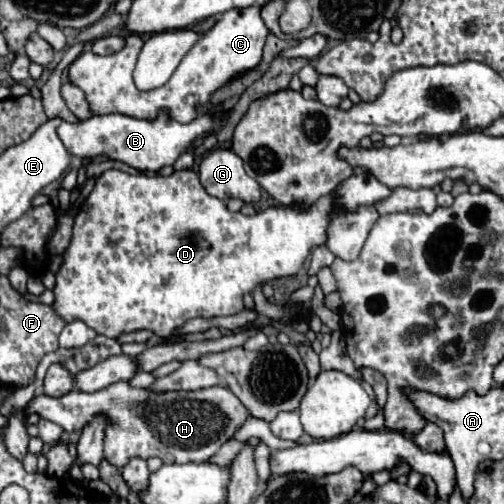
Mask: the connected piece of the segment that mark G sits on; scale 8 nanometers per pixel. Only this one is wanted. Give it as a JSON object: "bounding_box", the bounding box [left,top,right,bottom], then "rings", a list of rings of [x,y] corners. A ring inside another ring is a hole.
{"bounding_box":[199,149,261,203],"rings":[[[231,149],[205,153],[199,163],[199,181],[205,191],[217,199],[241,199],[245,203],[255,203],[261,197],[261,187],[245,173],[241,157]]]}

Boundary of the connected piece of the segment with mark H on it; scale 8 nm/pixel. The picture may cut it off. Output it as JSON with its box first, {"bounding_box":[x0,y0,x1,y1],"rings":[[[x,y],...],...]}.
{"bounding_box":[23,381,249,467],"rings":[[[125,381],[95,393],[73,389],[63,397],[35,395],[23,411],[37,413],[69,433],[83,429],[99,413],[107,415],[113,425],[105,431],[105,459],[117,467],[125,465],[129,457],[159,457],[163,463],[205,463],[249,415],[245,405],[221,385],[199,391],[149,393],[147,389],[129,387]]]}

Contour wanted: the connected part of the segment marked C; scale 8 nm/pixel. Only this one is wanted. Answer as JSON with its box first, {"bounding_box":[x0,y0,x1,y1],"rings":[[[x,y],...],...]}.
{"bounding_box":[69,7,269,123],"rings":[[[259,7],[231,9],[219,19],[193,47],[193,55],[185,55],[169,83],[149,93],[143,93],[133,83],[133,67],[137,63],[143,39],[135,33],[125,37],[121,51],[111,57],[95,57],[95,53],[85,51],[69,65],[69,83],[85,93],[91,113],[107,115],[121,113],[133,119],[153,121],[159,113],[167,113],[169,119],[179,123],[191,123],[199,117],[199,109],[207,107],[213,93],[247,71],[253,71],[263,61],[263,45],[269,35],[265,23],[259,17]]]}

